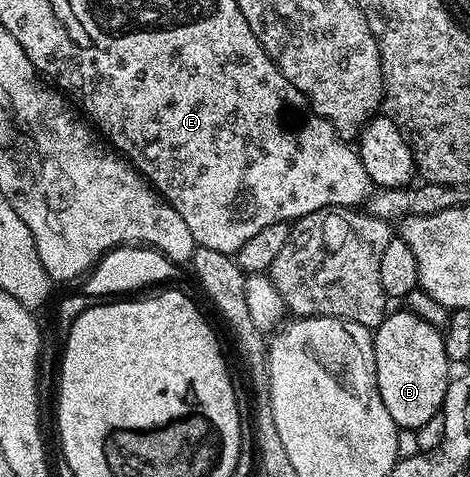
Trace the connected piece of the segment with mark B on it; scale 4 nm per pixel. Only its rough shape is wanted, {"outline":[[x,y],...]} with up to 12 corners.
{"outline":[[408,310],[374,329],[377,386],[398,428],[440,415],[443,332]]}

